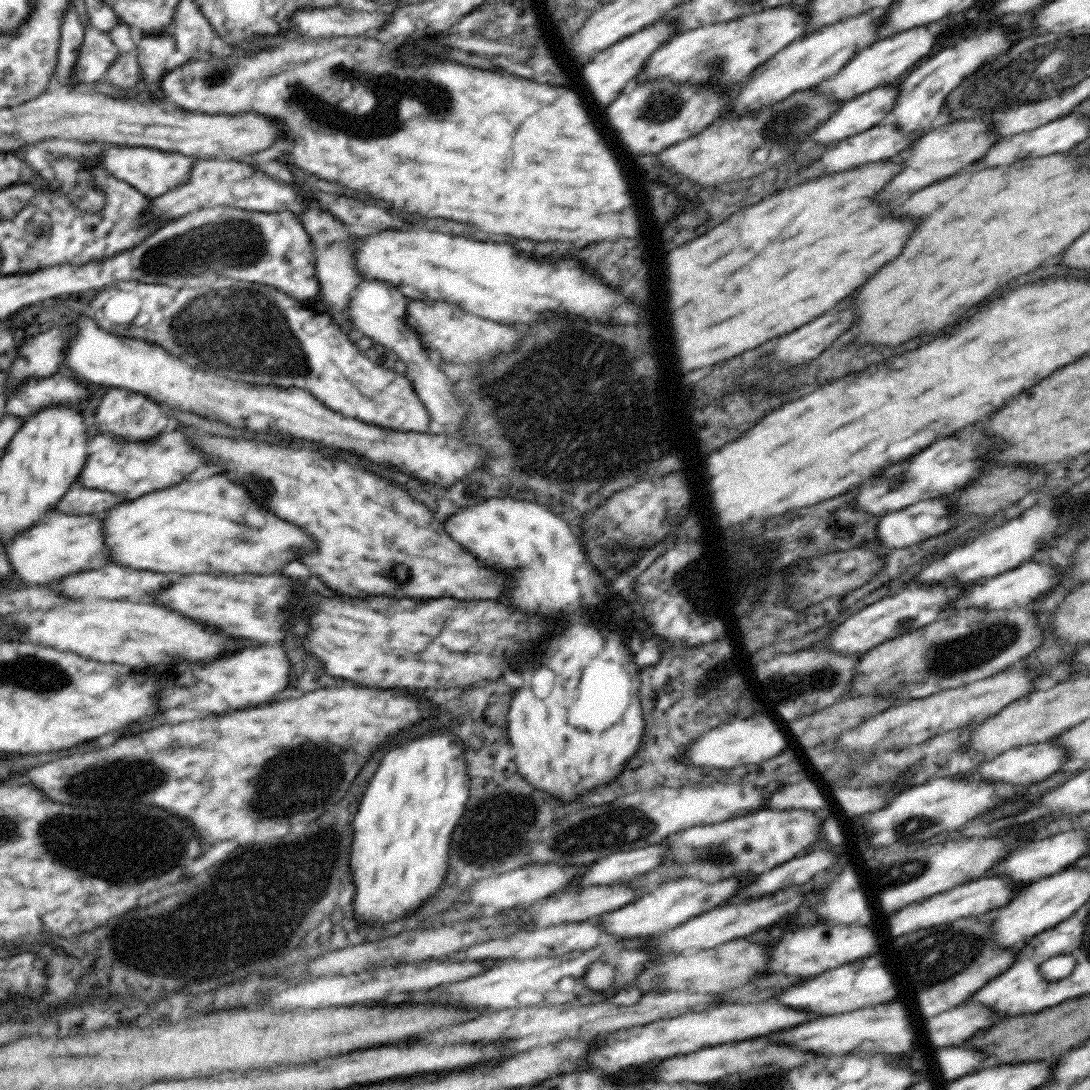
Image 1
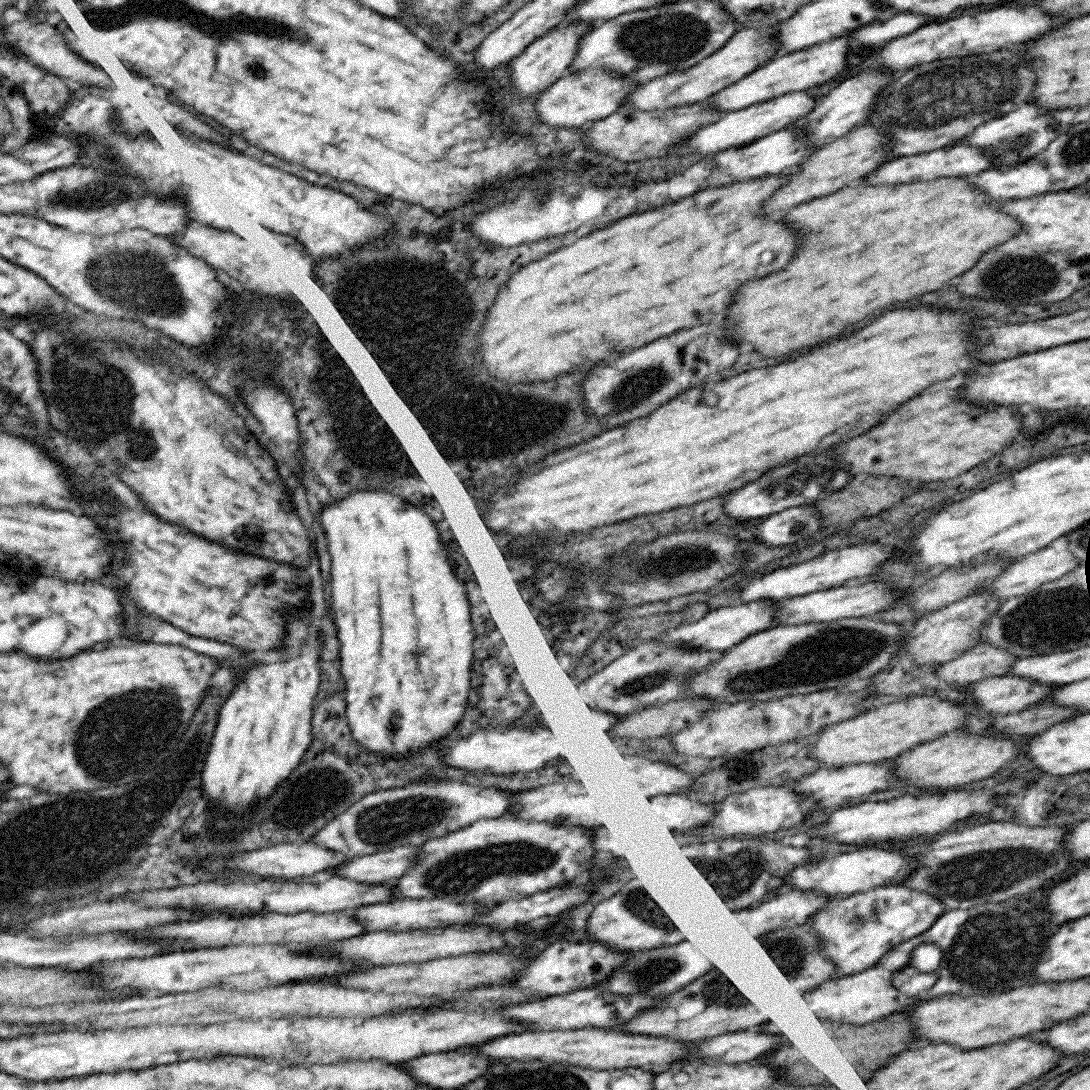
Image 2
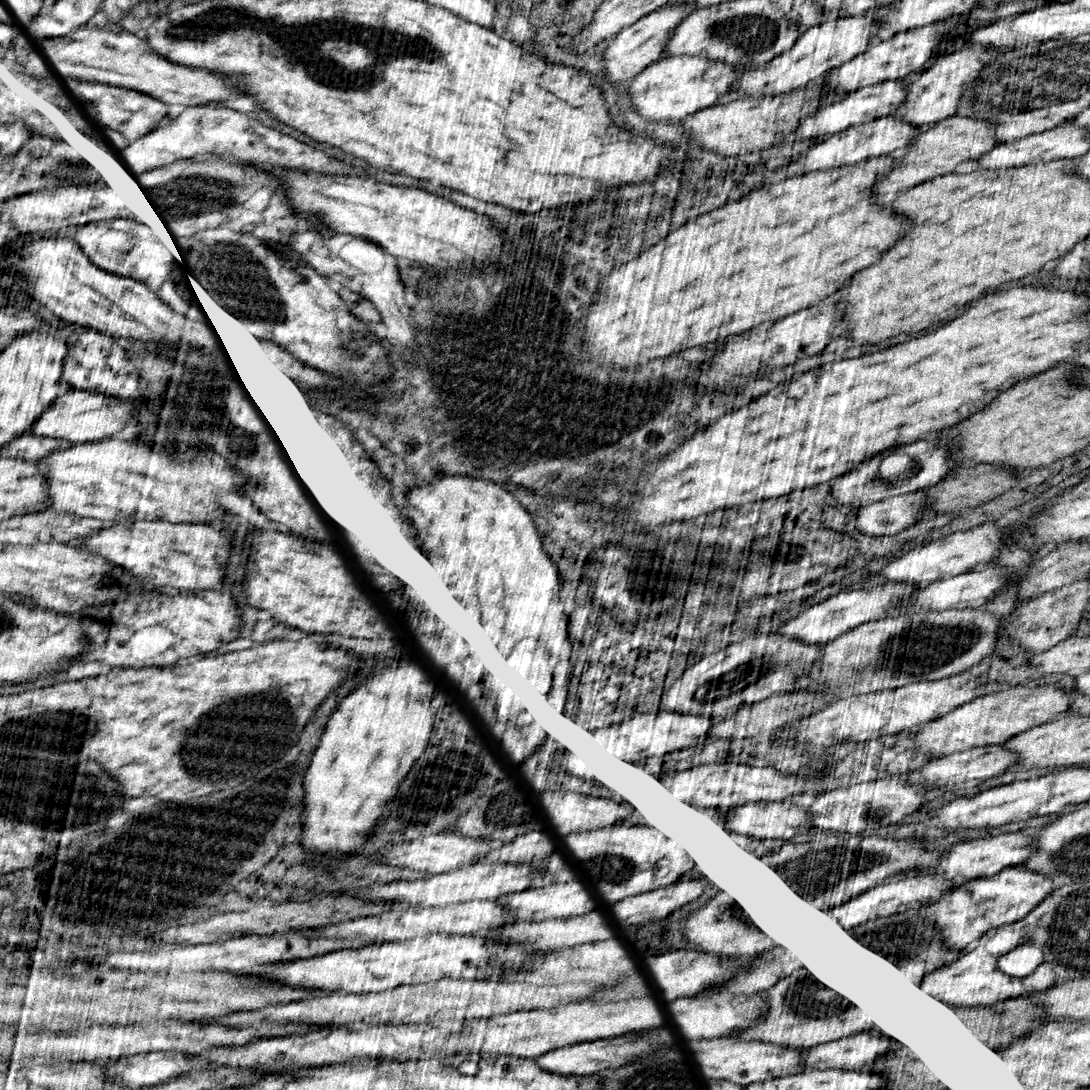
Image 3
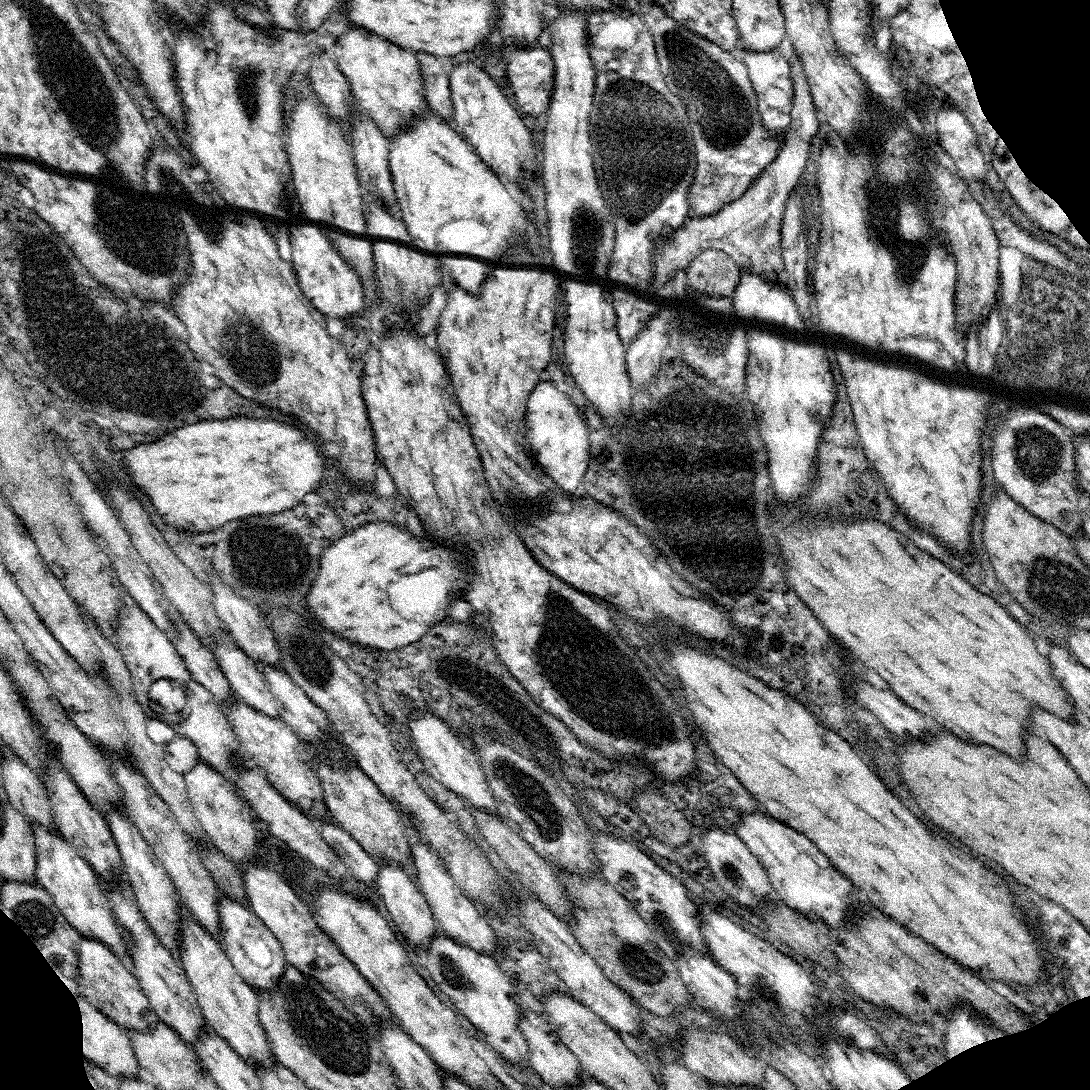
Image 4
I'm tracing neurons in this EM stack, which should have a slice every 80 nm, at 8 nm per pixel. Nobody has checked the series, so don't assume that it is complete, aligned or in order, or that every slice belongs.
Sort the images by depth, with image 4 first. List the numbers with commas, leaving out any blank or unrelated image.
4, 1, 3, 2

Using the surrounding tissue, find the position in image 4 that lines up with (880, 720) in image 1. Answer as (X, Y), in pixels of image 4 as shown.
(527, 887)

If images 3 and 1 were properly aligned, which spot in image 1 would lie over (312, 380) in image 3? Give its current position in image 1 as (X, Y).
(339, 428)

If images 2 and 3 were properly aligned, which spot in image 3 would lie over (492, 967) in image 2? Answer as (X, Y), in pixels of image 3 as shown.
(612, 954)

